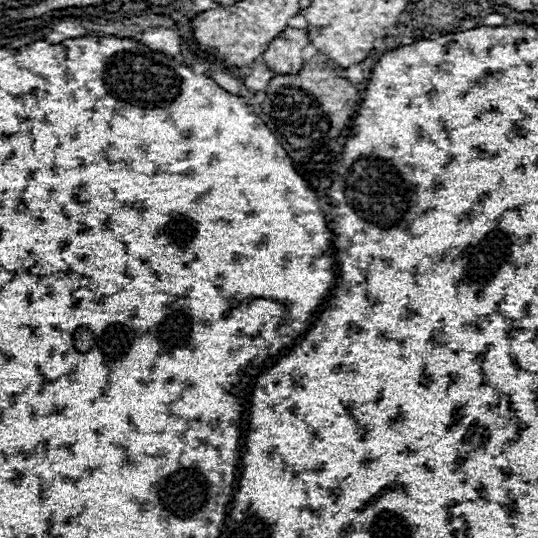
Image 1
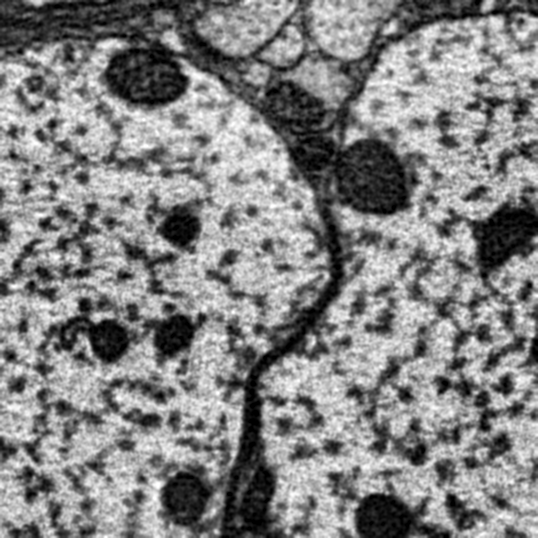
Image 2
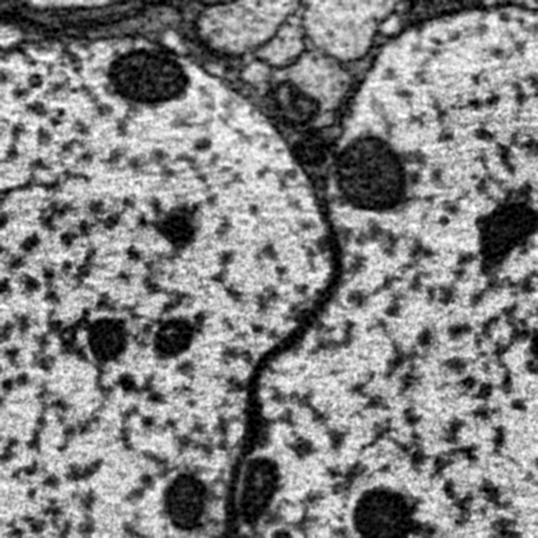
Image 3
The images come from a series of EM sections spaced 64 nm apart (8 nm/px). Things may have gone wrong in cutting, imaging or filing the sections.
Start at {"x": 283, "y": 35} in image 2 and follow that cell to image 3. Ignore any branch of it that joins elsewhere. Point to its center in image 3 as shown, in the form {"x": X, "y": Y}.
{"x": 283, "y": 51}

